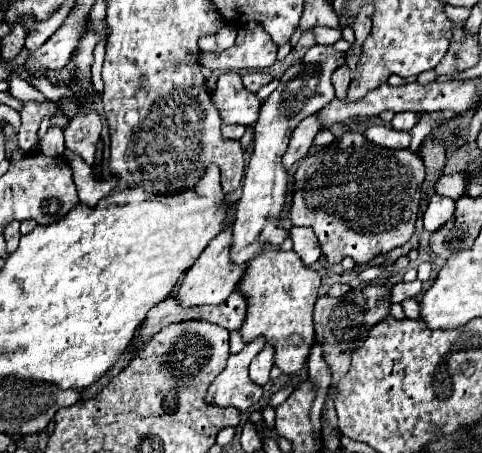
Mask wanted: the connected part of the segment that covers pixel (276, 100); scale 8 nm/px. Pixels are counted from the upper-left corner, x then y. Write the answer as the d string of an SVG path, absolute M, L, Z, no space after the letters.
M313 46L307 50L305 58L291 66L283 78L279 80L277 90L263 102L259 120L255 124L255 140L253 140L253 152L247 166L247 174L243 180L243 194L237 204L237 216L233 224L233 238L231 238L231 262L235 266L247 264L259 248L263 246L279 246L285 238L289 238L289 232L283 230L279 214L283 212L285 198L289 194L287 182L289 182L289 170L283 168L283 152L289 146L291 132L297 128L297 124L319 112L325 104L329 104L335 98L335 88L331 84L331 74L345 64L345 54L337 52L333 46Z

